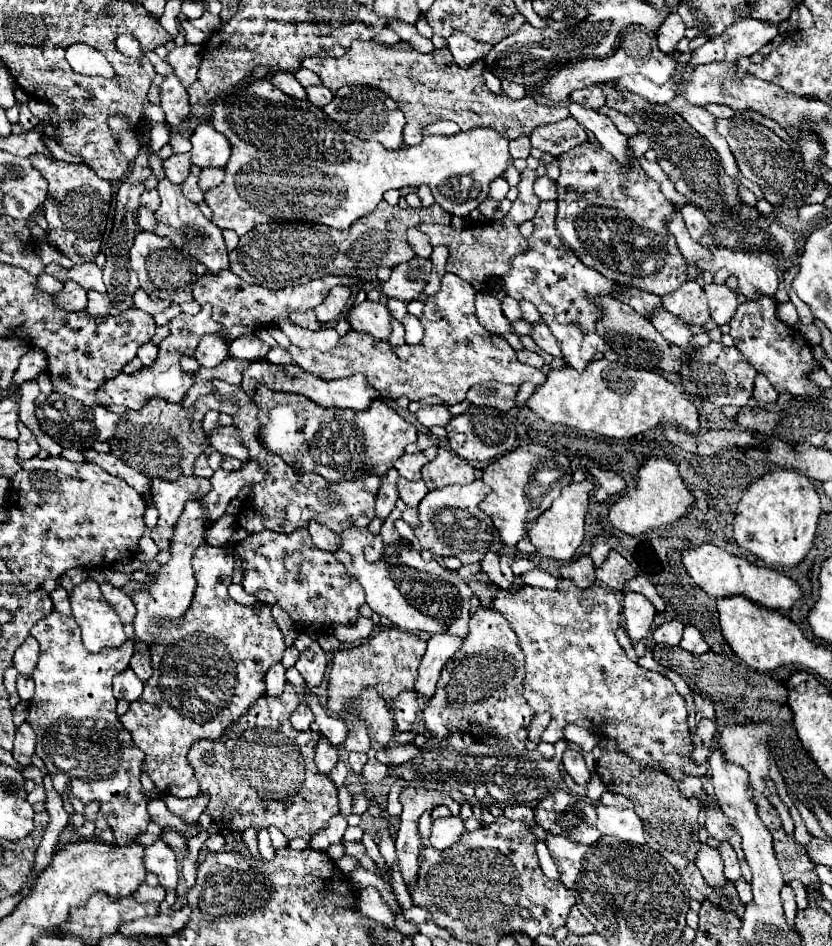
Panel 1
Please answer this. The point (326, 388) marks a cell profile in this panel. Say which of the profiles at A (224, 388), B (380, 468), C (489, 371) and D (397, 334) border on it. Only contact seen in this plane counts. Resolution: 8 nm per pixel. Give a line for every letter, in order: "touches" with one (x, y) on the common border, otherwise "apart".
A: touches (245, 392)
B: touches (311, 399)
C: touches (340, 377)
D: apart

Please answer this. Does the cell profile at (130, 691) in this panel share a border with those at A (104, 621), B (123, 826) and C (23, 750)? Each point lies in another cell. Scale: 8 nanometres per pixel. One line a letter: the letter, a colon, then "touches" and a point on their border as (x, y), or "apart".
A: apart
B: touches (112, 683)
C: apart

